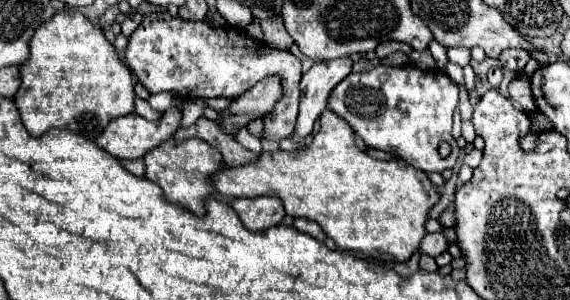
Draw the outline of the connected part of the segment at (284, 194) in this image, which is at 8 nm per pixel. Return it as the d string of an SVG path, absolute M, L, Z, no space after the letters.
M326 109L320 115L320 131L314 141L308 145L306 151L274 151L274 153L260 153L254 163L246 163L240 167L224 167L212 175L212 187L230 199L238 197L260 197L260 195L274 195L282 199L286 215L290 217L304 217L322 227L322 231L342 249L342 251L358 251L368 253L372 261L380 263L398 263L410 259L422 237L426 235L424 223L428 217L430 207L438 201L438 191L430 183L428 175L412 169L402 159L392 161L376 161L364 151L356 147L354 131L350 125L338 117L332 109Z

